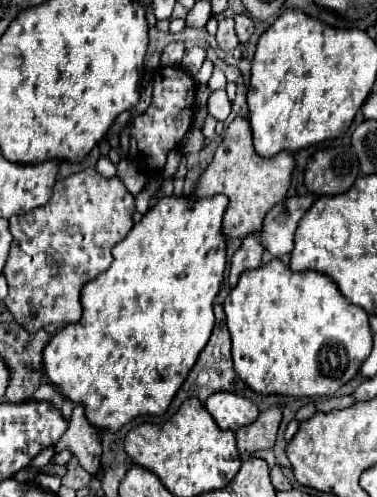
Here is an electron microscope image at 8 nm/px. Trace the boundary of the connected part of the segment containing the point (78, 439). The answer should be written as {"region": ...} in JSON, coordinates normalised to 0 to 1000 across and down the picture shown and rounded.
{"region":[[[204,813],[194,821],[183,865],[172,869],[167,885],[151,897],[156,897],[156,905],[183,901],[231,950],[241,950],[247,958],[263,958],[263,922],[268,922],[263,873],[268,873],[268,865],[247,861],[247,853],[236,853],[236,845],[225,845],[225,821],[215,821],[215,813]]]}

